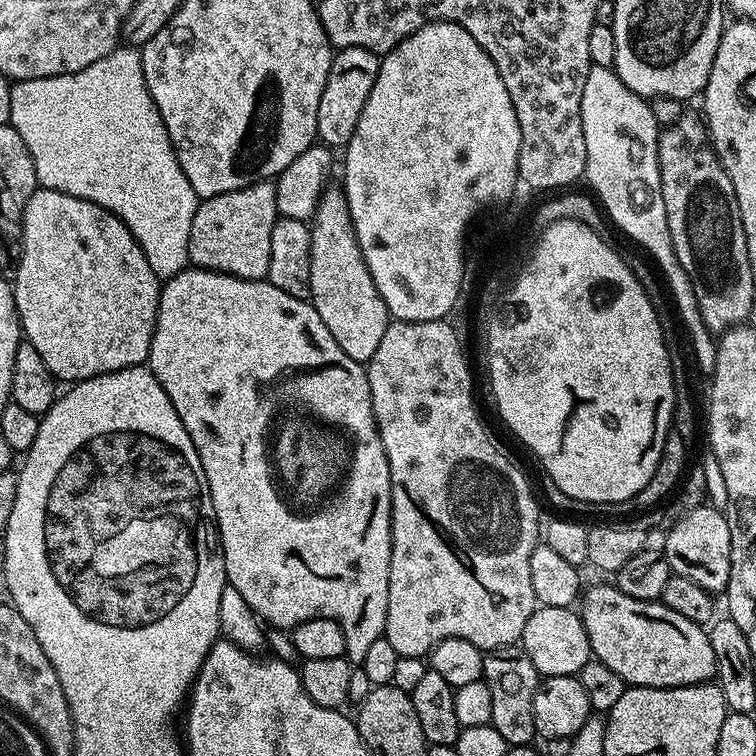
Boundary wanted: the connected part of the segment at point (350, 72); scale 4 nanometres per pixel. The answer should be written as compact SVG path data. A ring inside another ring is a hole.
M341 48L333 55L326 90L322 90L322 102L318 102L316 135L319 143L340 150L354 138L358 118L362 118L362 106L366 106L366 98L370 98L370 90L374 90L380 62L377 53L365 48Z

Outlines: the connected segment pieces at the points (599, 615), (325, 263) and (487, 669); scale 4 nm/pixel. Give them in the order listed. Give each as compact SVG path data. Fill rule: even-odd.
M612 582L596 586L587 592L588 589L582 596L582 615L592 655L610 666L610 670L614 670L614 674L618 674L625 685L637 688L677 688L706 684L715 677L714 650L710 647L707 631L701 625L690 622L690 618L682 618L682 614L674 614L674 610L670 610L665 604L630 598L630 594L622 594L622 590Z
M329 187L321 196L310 227L310 303L318 310L322 322L326 322L330 334L334 334L334 342L338 342L350 358L366 362L374 350L378 350L378 342L382 342L382 334L386 334L390 317L386 302L382 294L378 294L378 286L374 286L374 278L362 258L350 218L348 199L339 187Z
M509 646L492 650L484 658L482 677L490 686L490 698L494 702L492 725L509 746L528 746L537 739L534 726L534 694L541 682L541 675L536 671L534 662L519 647Z

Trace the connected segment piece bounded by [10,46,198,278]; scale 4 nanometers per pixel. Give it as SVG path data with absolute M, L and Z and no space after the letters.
M118 46L106 58L98 58L86 70L15 81L10 94L10 122L22 134L22 142L34 158L39 187L94 202L114 213L146 254L150 270L167 278L189 267L190 228L194 226L198 197L186 174L182 174L182 166L178 166L170 134L146 86L140 52L132 46L124 47Z

